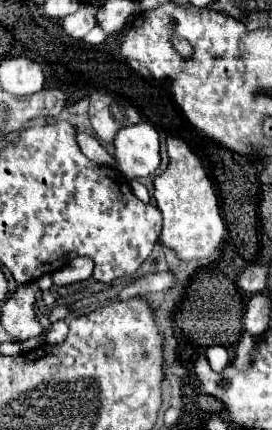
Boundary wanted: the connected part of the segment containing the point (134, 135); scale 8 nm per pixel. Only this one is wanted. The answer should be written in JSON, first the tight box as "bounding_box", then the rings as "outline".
{"bounding_box":[115,122,159,178],"outline":[[[149,122],[123,126],[115,136],[115,160],[125,178],[149,176],[159,170],[159,134]]]}

